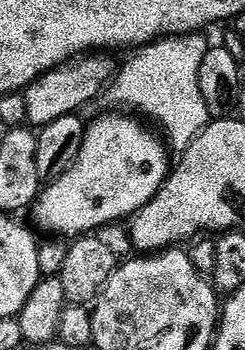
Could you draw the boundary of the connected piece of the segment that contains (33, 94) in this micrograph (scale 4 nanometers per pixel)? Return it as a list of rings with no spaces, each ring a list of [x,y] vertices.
[[[87,54],[75,59],[60,68],[52,69],[48,74],[35,80],[24,95],[27,102],[27,121],[35,129],[48,126],[48,122],[56,122],[56,118],[73,116],[81,113],[85,104],[97,101],[102,93],[109,89],[115,75],[116,63],[110,54]]]

